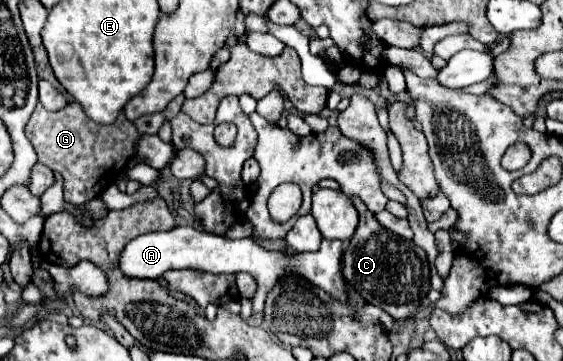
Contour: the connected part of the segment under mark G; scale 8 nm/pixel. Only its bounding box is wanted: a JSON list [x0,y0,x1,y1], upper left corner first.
[25,102,141,204]

